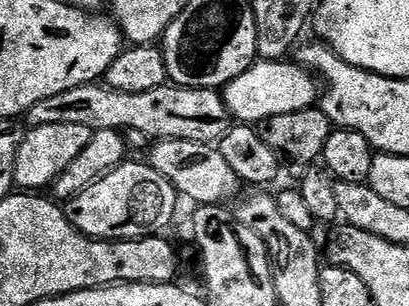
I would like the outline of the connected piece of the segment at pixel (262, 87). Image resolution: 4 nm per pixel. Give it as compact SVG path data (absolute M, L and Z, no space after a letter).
M260 59L252 68L245 70L241 78L233 78L233 82L222 89L225 106L238 123L240 120L243 124L259 126L277 114L297 114L297 110L316 107L321 95L320 81L302 64L287 63L291 62Z

